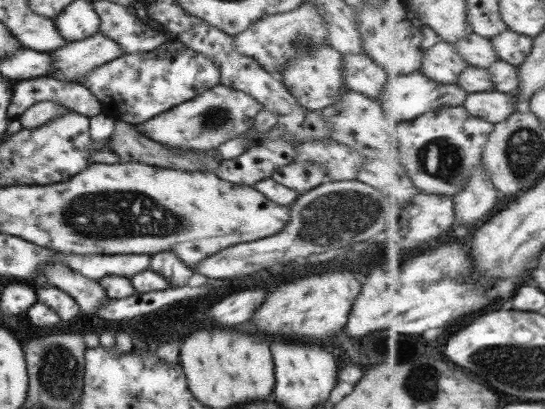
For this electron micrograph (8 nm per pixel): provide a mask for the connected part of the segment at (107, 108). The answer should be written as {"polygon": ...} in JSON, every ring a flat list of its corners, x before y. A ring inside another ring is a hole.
{"polygon":[[177,39,161,43,153,51,122,54,120,57,96,67,88,76,78,80,101,104,101,113,130,124,141,124,171,107,189,101,203,91,219,84,218,65,201,53,182,45]]}

